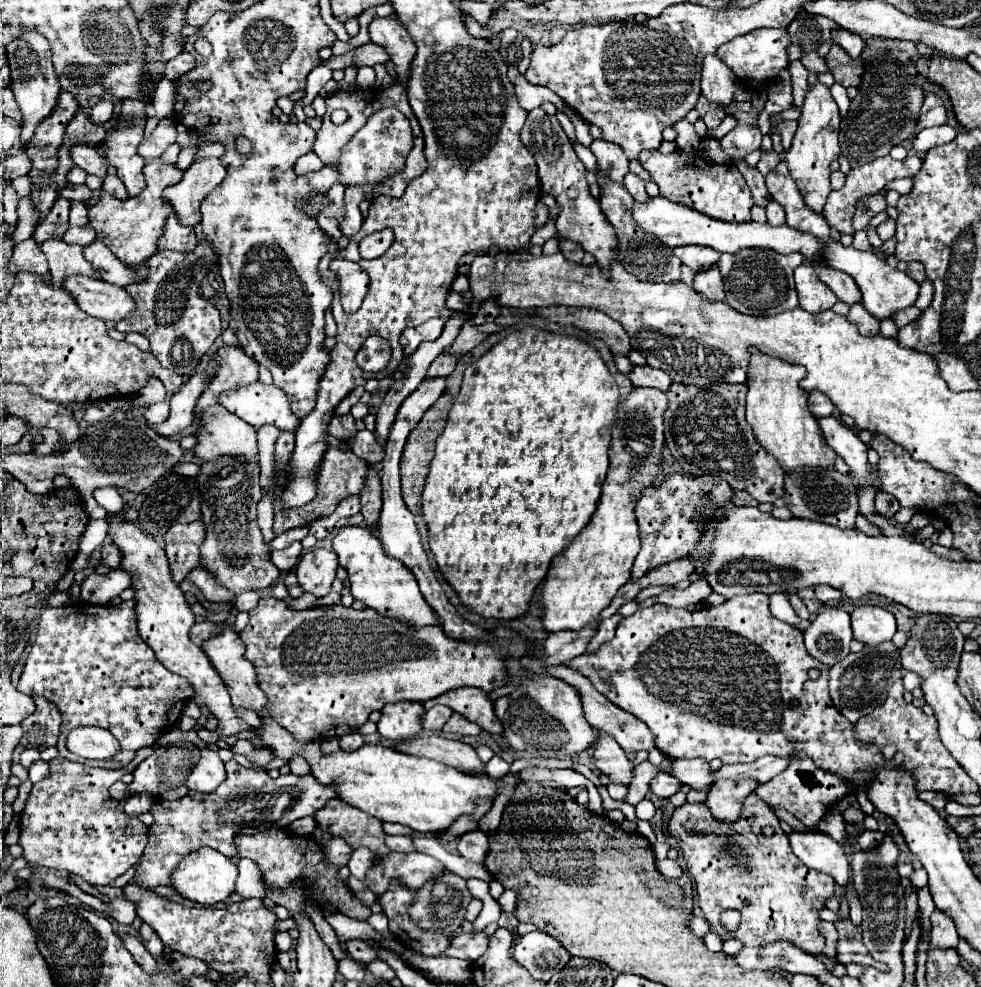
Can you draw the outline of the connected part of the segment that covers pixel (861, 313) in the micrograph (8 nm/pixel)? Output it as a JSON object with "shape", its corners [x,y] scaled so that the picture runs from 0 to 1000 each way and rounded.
{"shape":[[[870,309],[867,315],[865,315],[865,321],[863,321],[878,339],[882,341],[888,341],[888,339],[894,339],[896,337],[896,323],[886,319],[880,309]]]}

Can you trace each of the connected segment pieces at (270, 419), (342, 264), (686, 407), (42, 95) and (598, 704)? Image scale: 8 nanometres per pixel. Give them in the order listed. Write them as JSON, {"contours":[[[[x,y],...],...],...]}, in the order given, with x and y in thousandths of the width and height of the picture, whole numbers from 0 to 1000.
{"contours":[[[[258,388],[233,394],[223,400],[223,410],[260,435],[274,429],[288,437],[301,437],[305,431],[305,425],[297,418],[295,404],[280,390]]],[[[339,262],[335,273],[346,283],[346,297],[348,297],[348,309],[354,317],[360,317],[368,311],[374,291],[376,291],[376,279],[360,264],[352,262]]],[[[686,388],[678,400],[682,404],[678,416],[678,449],[700,481],[731,481],[747,495],[761,497],[774,510],[788,510],[798,504],[800,479],[790,463],[774,453],[766,431],[759,427],[759,388],[727,388],[723,392]]],[[[34,31],[21,35],[19,40],[15,40],[7,46],[7,60],[9,60],[9,68],[11,68],[11,92],[23,114],[21,149],[25,151],[30,147],[30,143],[34,141],[38,127],[44,121],[48,121],[50,114],[54,114],[62,90],[60,90],[60,82],[58,82],[58,76],[56,76],[56,70],[52,64],[50,42],[46,42],[46,37],[40,37]]],[[[578,674],[560,676],[558,680],[560,680],[564,686],[574,688],[576,692],[584,694],[584,696],[592,702],[594,718],[596,718],[598,730],[600,730],[607,739],[621,743],[621,745],[631,753],[631,757],[633,757],[637,763],[641,763],[641,761],[647,761],[647,763],[649,763],[649,761],[666,761],[666,759],[668,759],[668,751],[666,751],[666,745],[662,743],[662,737],[657,737],[657,735],[655,735],[649,726],[645,726],[643,722],[637,722],[637,720],[633,720],[631,716],[627,716],[627,714],[625,714],[619,706],[615,706],[615,704],[600,692],[600,688],[596,688],[592,682],[580,678]]]]}

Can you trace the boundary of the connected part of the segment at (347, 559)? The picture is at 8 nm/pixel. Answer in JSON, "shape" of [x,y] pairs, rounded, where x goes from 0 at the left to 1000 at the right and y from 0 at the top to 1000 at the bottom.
{"shape":[[[350,534],[339,544],[339,558],[346,564],[346,572],[352,574],[358,589],[358,601],[362,607],[370,609],[374,615],[382,617],[390,625],[409,629],[421,635],[450,633],[445,621],[431,607],[421,581],[405,566],[390,558],[388,548],[378,542],[374,534]]]}

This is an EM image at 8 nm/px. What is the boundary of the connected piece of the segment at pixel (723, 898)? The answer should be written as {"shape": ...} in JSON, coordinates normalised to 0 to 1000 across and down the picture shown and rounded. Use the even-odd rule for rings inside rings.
{"shape":[[[770,803],[759,810],[757,820],[759,828],[753,834],[745,836],[745,846],[710,844],[710,826],[721,826],[717,814],[698,814],[690,818],[682,832],[682,844],[692,854],[700,880],[708,891],[713,919],[723,933],[723,943],[735,947],[737,951],[749,949],[757,957],[768,959],[782,957],[784,953],[804,953],[806,957],[812,957],[814,961],[831,968],[835,974],[841,974],[841,978],[845,978],[849,984],[853,974],[837,968],[841,951],[833,943],[833,925],[841,919],[841,911],[849,909],[849,889],[817,876],[817,872],[806,862],[800,842],[794,838],[794,830]],[[698,832],[702,836],[698,836]],[[782,836],[790,840],[788,848],[778,846],[778,838]],[[739,921],[749,921],[755,925],[755,933],[749,945],[739,943],[733,933]]]}

